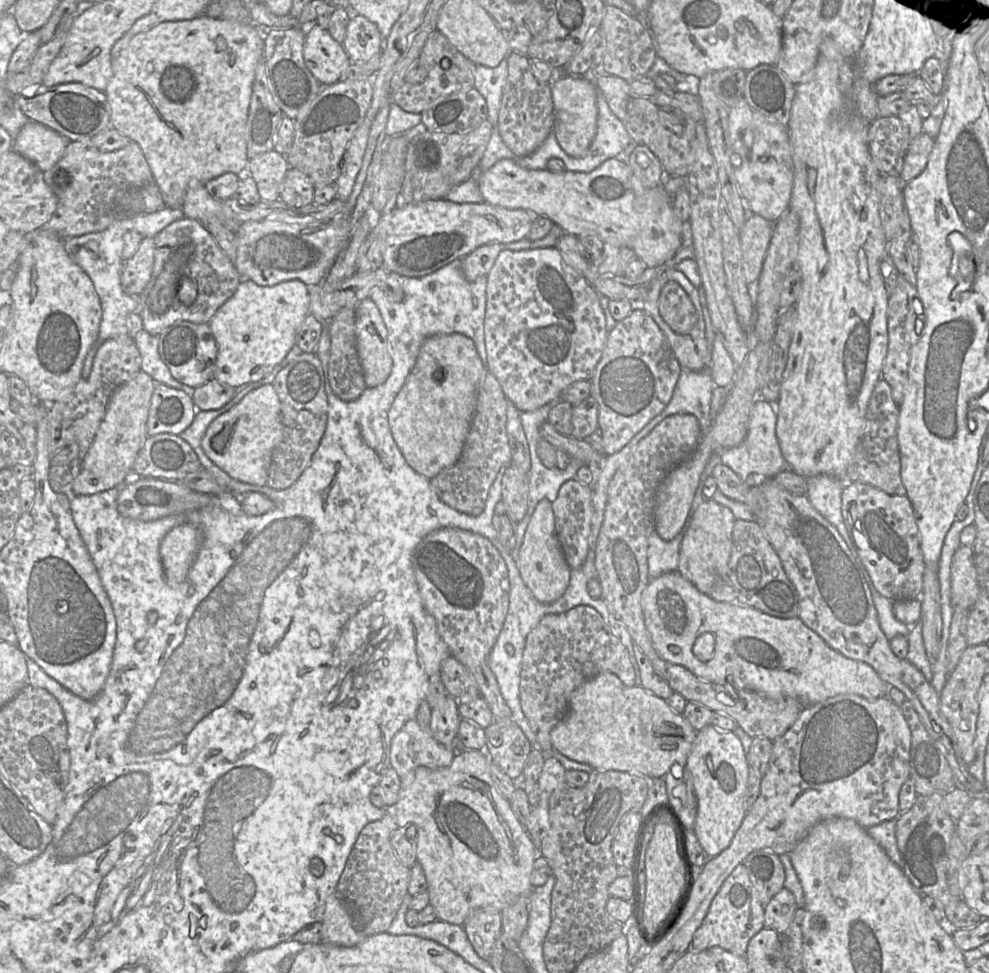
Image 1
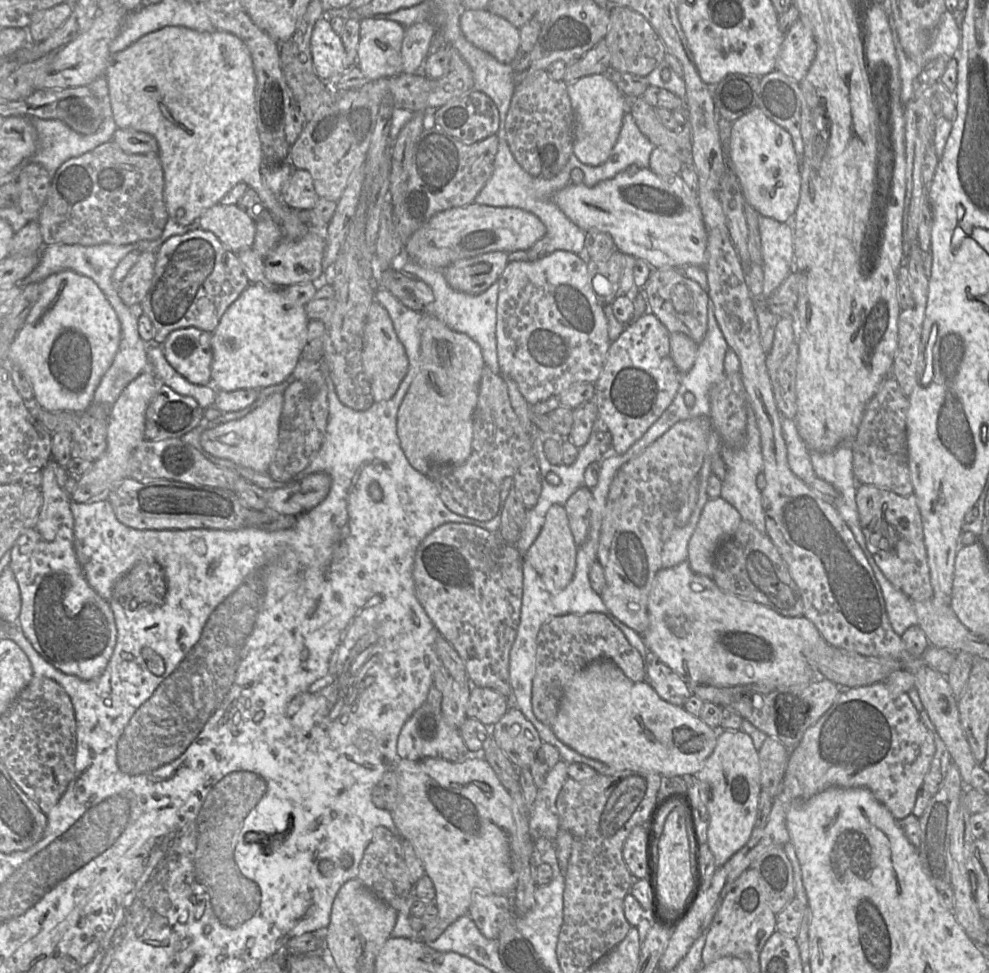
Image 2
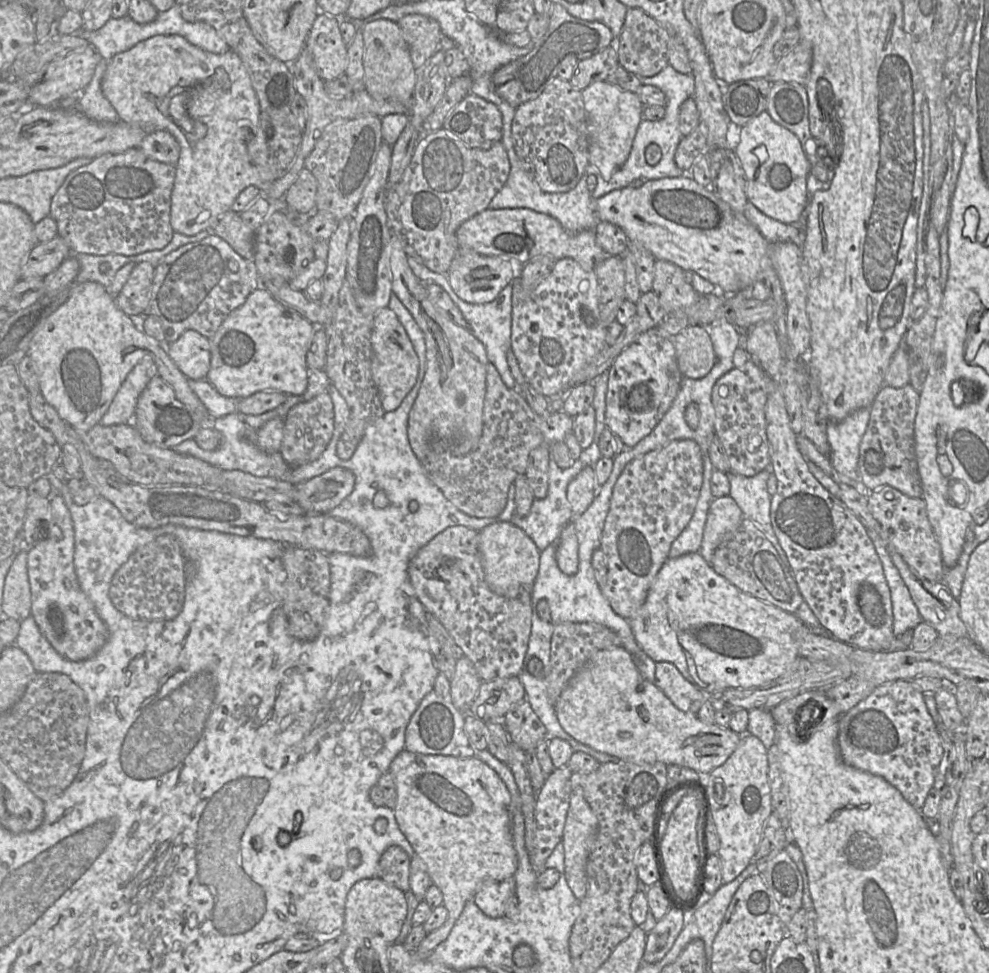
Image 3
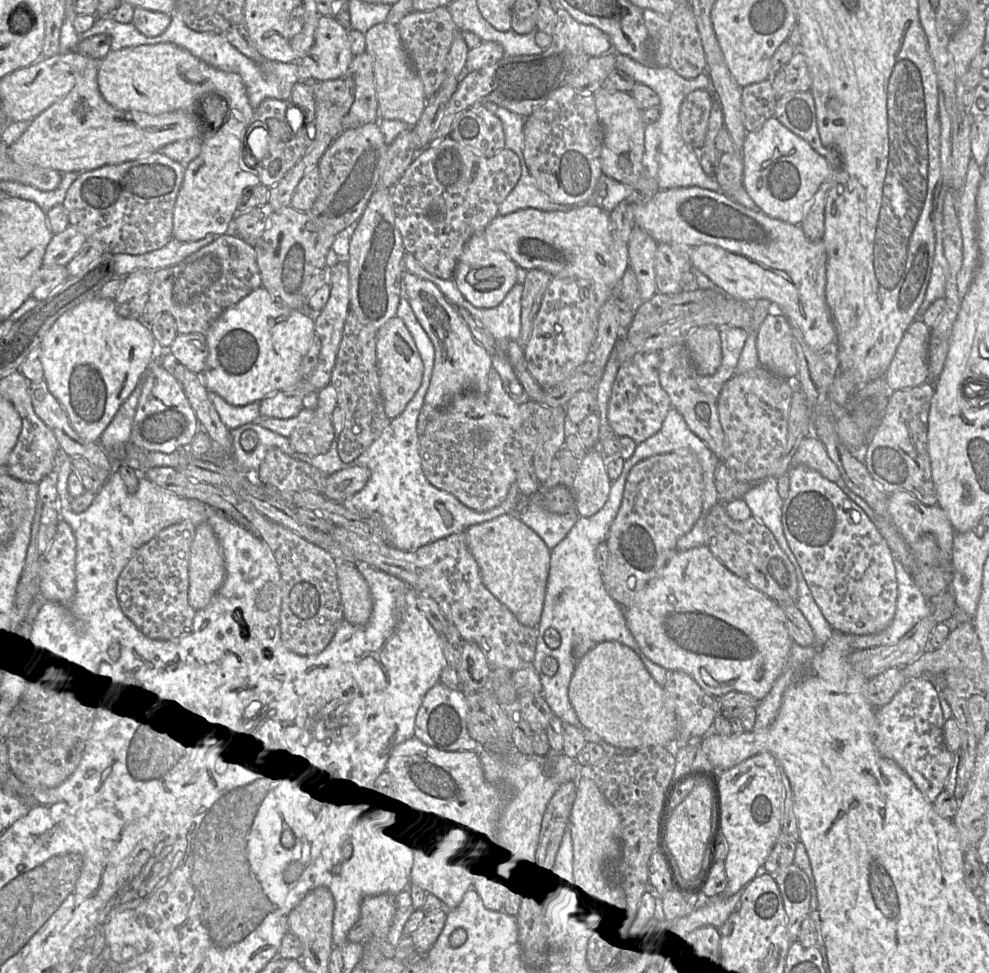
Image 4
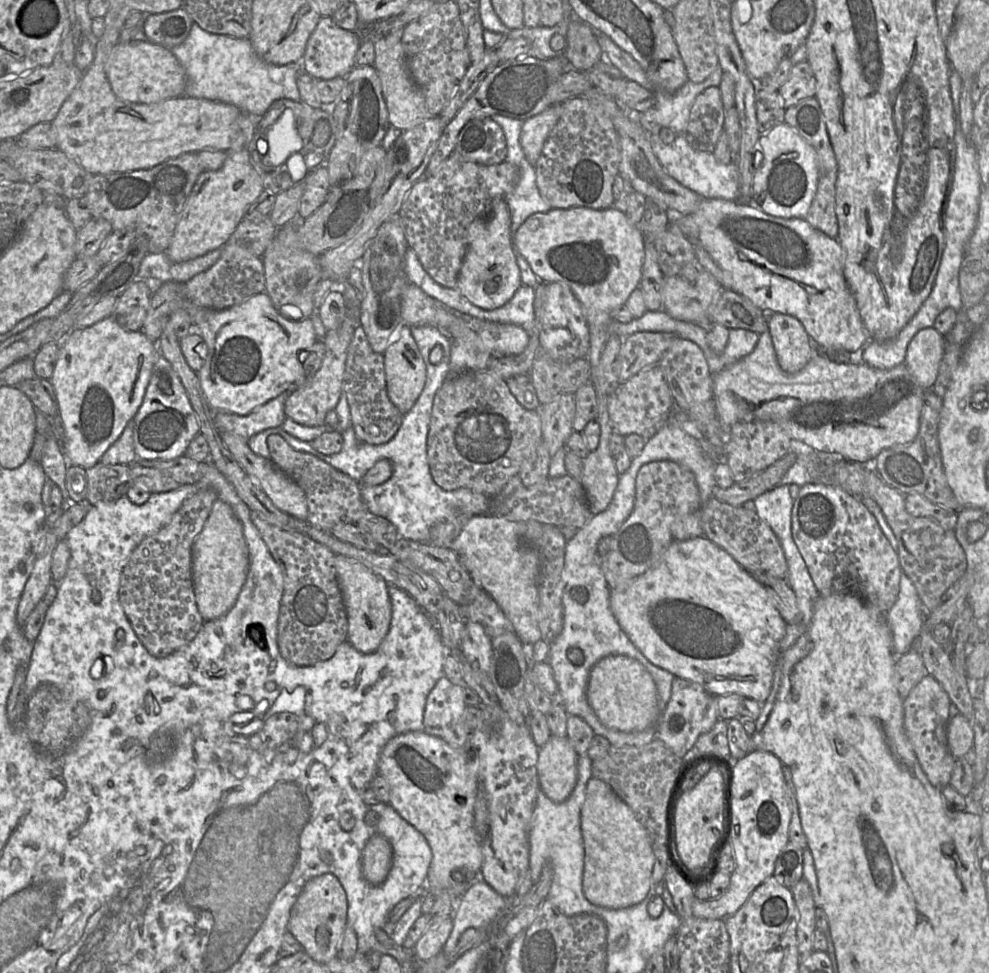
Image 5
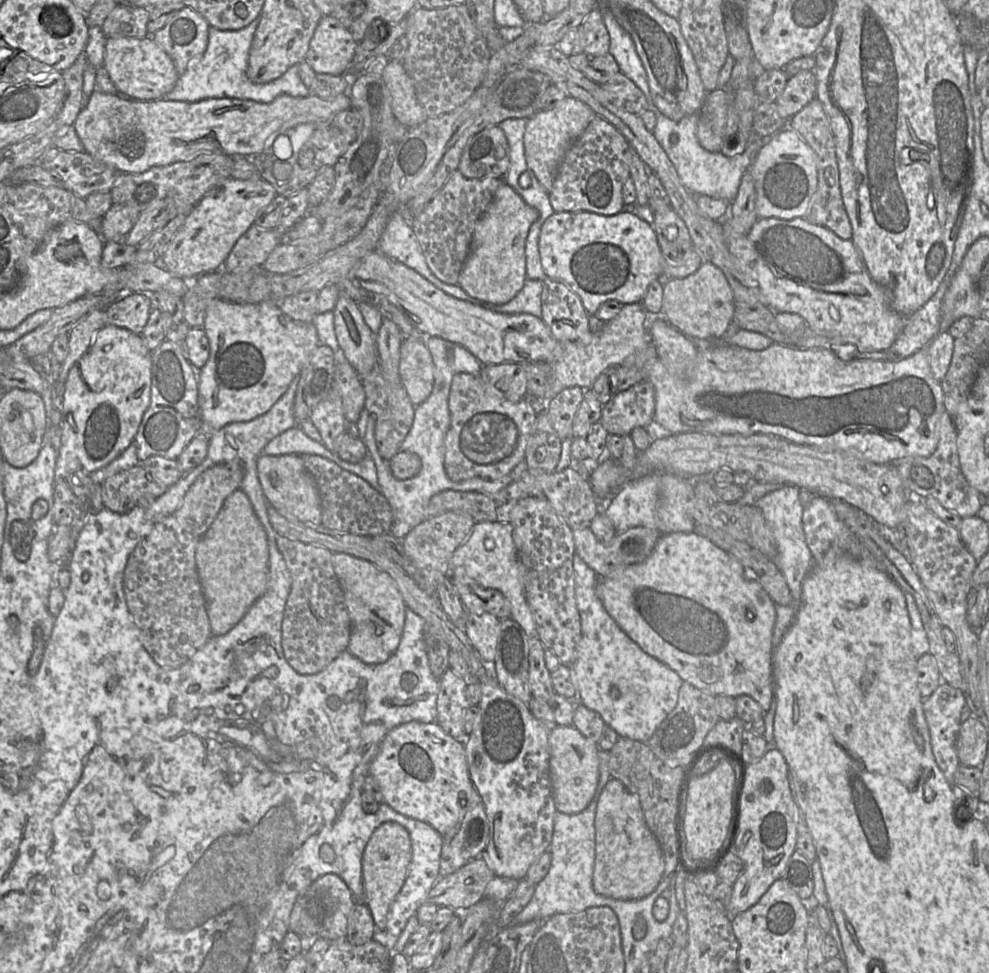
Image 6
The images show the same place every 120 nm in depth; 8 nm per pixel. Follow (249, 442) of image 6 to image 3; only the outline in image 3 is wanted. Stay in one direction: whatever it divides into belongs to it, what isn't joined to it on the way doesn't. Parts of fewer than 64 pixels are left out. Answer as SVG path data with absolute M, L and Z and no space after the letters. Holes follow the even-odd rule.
M189 379L189 386L204 404L210 420L238 412L239 399L221 395L206 379Z

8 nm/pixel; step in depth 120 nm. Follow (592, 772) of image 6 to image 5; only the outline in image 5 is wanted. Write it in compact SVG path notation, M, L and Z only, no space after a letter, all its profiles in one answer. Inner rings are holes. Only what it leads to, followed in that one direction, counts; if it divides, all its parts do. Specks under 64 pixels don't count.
M551 735L545 745L539 748L537 774L540 789L553 802L561 803L568 799L577 783L577 762L579 755L568 738Z

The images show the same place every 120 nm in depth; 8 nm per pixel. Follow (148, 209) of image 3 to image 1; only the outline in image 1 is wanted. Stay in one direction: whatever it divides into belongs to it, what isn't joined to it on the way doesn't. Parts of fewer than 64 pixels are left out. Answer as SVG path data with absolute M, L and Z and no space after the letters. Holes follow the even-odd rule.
M91 140L69 141L61 159L44 172L44 181L58 200L55 213L44 227L64 240L104 231L119 219L114 208L118 191L155 182L145 155L135 141L122 149L102 152Z

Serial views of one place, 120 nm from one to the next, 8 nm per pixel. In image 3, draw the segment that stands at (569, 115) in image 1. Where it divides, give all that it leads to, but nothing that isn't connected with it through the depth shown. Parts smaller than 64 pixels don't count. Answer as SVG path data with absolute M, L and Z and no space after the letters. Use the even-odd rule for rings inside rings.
M608 81L595 82L581 91L587 115L589 164L596 166L605 180L627 160L638 126L643 119L644 105L637 94Z

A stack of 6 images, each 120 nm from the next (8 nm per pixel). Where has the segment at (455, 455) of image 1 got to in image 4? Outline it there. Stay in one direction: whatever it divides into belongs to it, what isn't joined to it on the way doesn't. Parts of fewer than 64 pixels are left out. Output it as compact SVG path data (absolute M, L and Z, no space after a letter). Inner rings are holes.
M405 271L402 278L402 295L430 338L435 351L430 384L417 422L417 432L420 437L433 416L446 408L455 396L468 389L474 389L480 393L487 392L492 354L475 339L457 307L432 282Z

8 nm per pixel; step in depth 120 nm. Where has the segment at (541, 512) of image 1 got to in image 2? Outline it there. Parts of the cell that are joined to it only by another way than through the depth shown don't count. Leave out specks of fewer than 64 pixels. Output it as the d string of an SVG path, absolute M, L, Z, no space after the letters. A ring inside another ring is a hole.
M554 504L548 509L540 533L526 551L523 562L527 561L534 568L549 592L558 593L573 578L577 549L565 508L563 505Z

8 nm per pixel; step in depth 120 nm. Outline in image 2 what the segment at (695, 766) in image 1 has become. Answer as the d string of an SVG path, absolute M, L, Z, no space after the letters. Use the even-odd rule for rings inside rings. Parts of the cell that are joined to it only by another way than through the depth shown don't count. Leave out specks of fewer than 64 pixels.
M719 730L712 754L695 776L706 786L709 818L707 845L718 868L748 842L755 828L762 786L758 752L751 737L741 730Z

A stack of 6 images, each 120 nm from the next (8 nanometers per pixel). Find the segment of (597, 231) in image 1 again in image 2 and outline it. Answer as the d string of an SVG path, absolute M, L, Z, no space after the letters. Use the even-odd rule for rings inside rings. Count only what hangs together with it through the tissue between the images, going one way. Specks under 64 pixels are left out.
M630 166L615 177L593 187L569 184L556 192L553 200L574 224L585 232L596 230L609 234L617 250L646 261L653 269L699 266L705 269L707 232L698 195L684 182L680 174L660 177L649 168Z

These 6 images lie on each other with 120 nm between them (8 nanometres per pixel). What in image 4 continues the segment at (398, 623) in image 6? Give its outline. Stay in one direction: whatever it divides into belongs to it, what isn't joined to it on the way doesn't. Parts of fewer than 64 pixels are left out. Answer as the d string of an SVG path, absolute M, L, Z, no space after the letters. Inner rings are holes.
M335 560L335 565L344 619L353 625L363 626L372 612L369 586L356 565L340 560Z

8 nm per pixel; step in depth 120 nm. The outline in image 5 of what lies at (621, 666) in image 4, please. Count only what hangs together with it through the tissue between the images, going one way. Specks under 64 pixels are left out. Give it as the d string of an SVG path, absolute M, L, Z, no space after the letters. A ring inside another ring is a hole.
M609 655L591 669L586 689L587 700L599 721L622 732L640 732L656 726L660 718L657 687L646 668L625 655Z

